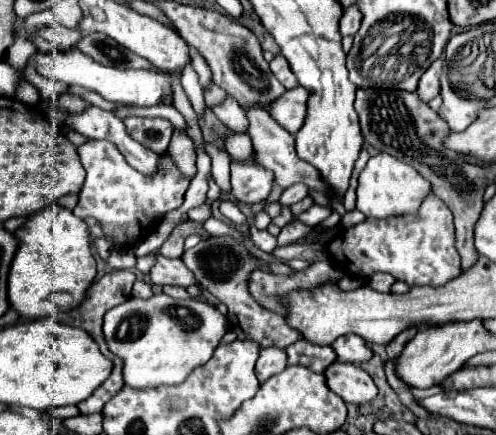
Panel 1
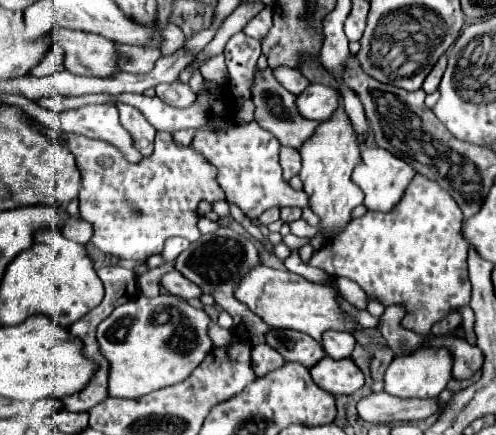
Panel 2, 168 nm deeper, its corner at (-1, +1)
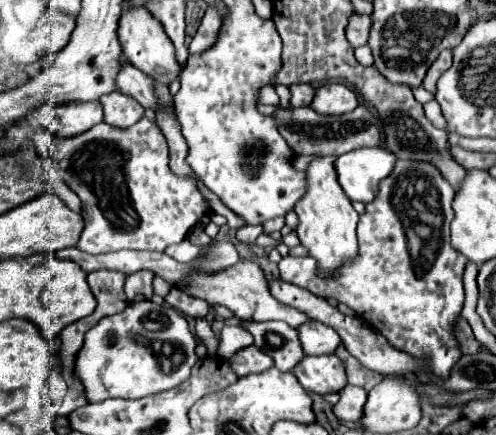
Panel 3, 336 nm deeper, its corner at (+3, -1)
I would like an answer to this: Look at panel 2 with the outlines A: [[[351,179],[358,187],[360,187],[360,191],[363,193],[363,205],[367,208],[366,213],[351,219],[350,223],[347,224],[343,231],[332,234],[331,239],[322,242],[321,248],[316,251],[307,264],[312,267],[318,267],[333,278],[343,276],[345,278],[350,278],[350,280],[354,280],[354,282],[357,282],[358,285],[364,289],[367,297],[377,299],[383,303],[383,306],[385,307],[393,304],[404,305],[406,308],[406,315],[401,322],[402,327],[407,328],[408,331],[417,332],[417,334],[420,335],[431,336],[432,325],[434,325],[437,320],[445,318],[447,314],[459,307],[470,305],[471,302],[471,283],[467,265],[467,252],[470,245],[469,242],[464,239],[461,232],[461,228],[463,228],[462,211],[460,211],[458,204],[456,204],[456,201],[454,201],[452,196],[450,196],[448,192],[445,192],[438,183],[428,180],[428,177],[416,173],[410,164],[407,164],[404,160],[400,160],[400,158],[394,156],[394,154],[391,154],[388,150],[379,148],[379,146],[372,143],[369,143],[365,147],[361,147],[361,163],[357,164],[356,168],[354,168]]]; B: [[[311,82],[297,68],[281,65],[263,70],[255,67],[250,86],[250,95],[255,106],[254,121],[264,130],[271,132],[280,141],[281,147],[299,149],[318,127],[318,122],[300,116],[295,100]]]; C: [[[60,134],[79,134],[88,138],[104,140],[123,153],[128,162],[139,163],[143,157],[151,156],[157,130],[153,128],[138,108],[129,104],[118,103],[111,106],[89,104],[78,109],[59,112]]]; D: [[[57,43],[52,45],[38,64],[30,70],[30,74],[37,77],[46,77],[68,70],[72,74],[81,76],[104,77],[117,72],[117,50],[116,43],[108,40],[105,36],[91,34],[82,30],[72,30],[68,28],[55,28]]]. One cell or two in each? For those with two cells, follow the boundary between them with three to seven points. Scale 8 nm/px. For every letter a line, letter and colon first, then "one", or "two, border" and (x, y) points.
A: two, border (417, 173), (391, 210), (367, 211)
B: two, border (273, 69), (272, 75), (295, 95)
C: two, border (115, 104), (121, 125), (129, 133), (133, 139), (133, 145), (143, 156)
D: two, border (55, 44), (62, 51), (62, 62), (65, 69)

